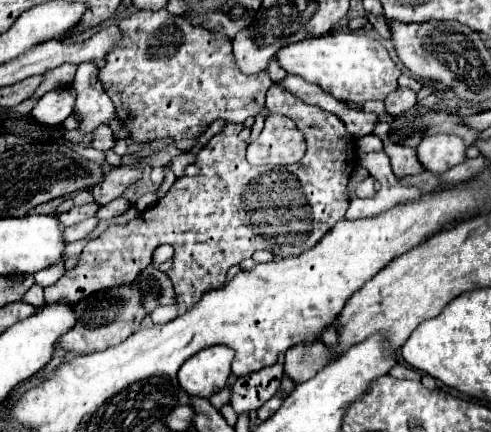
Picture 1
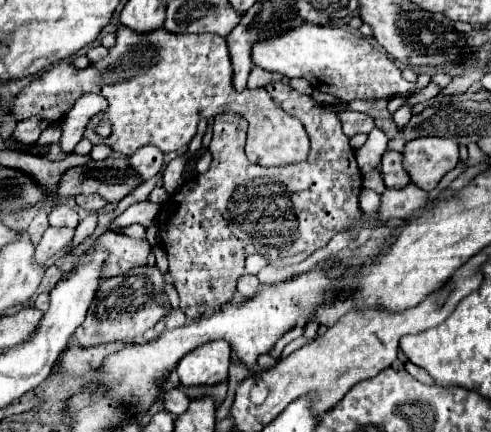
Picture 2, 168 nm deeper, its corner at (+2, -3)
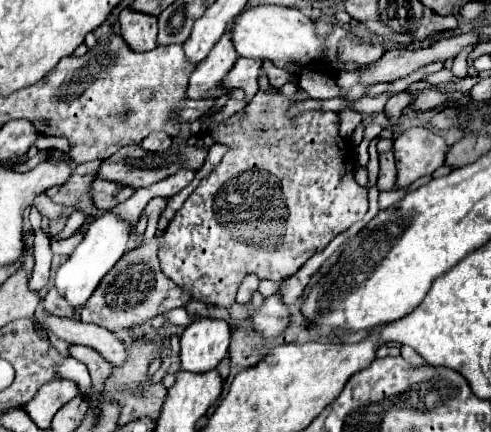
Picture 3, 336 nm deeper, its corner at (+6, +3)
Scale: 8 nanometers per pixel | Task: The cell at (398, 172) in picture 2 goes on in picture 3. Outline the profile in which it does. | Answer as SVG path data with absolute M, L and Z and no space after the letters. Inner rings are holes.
M392 152L380 154L380 174L378 174L378 188L392 190L396 186L396 162Z

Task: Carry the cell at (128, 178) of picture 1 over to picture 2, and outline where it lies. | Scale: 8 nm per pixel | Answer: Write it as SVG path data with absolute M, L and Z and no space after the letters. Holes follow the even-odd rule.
M150 144L142 146L130 156L130 164L138 172L138 176L142 176L144 180L150 180L164 166L164 152L160 148L156 148L156 146L150 146Z

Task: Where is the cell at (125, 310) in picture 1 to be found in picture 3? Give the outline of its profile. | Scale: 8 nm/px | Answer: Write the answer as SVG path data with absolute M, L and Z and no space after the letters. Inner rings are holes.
M152 240L150 244L142 244L140 248L134 248L114 264L114 268L106 274L106 280L98 284L94 290L94 296L82 306L80 320L92 322L96 326L102 326L110 332L128 330L134 324L142 324L158 314L164 314L172 308L184 306L190 300L190 294L180 290L164 272L160 270L158 262L158 244Z

